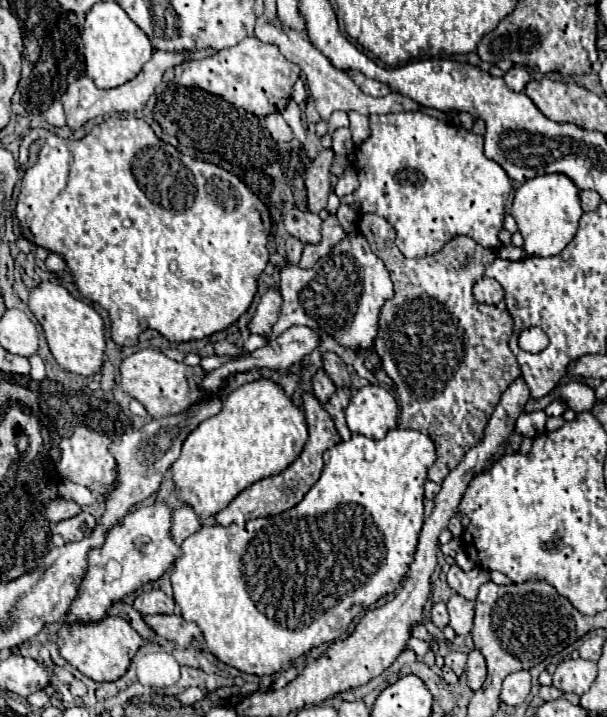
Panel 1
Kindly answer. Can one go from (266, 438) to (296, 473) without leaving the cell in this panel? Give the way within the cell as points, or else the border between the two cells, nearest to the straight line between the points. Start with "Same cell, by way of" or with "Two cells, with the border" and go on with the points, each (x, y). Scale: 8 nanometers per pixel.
Two cells, with the border (265, 479), (285, 471), (298, 458), (306, 442)

